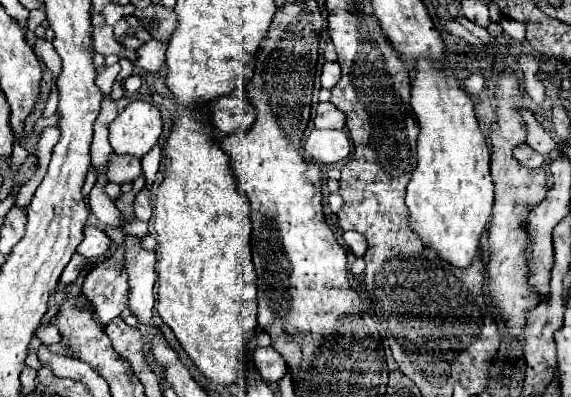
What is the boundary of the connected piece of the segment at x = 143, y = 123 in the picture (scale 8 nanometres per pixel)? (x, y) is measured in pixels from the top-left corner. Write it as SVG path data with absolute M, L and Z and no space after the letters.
M132 101L126 105L126 109L112 121L110 125L110 145L114 153L128 153L134 157L146 155L158 141L162 133L162 113L156 105L150 105L146 101Z

